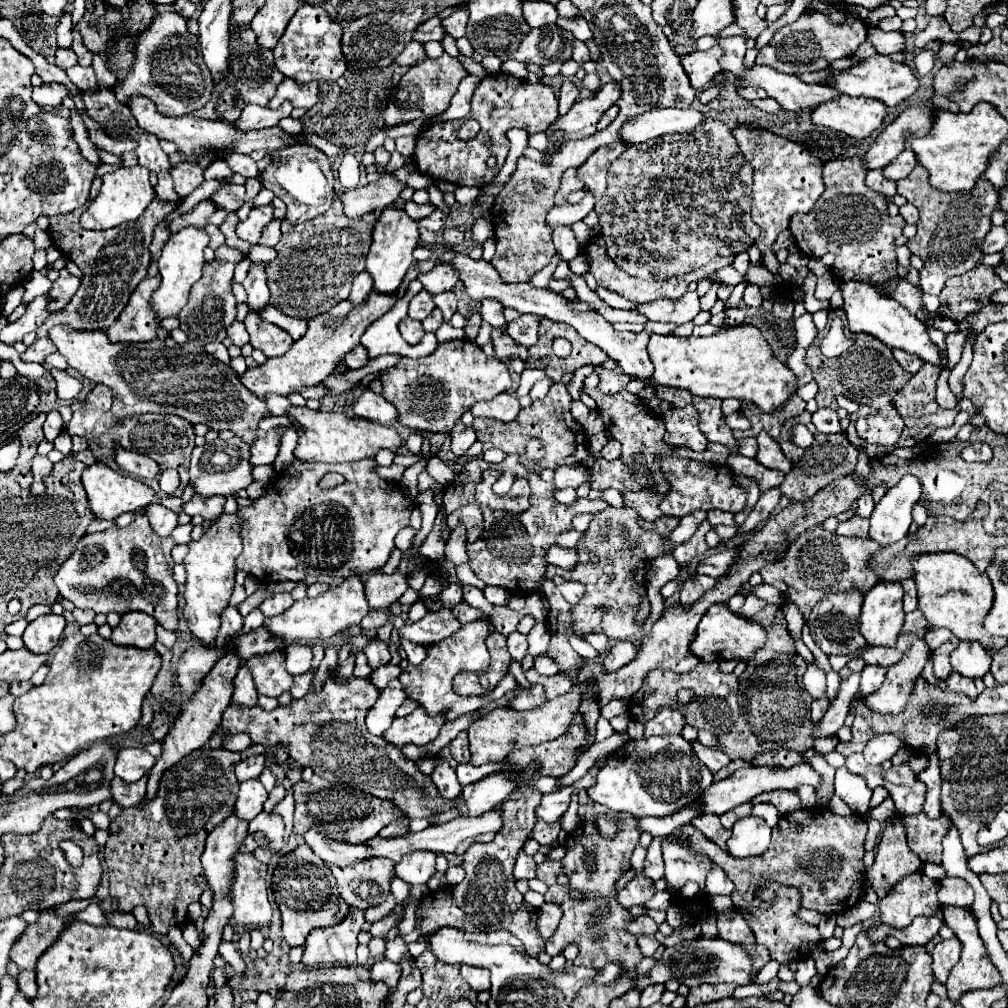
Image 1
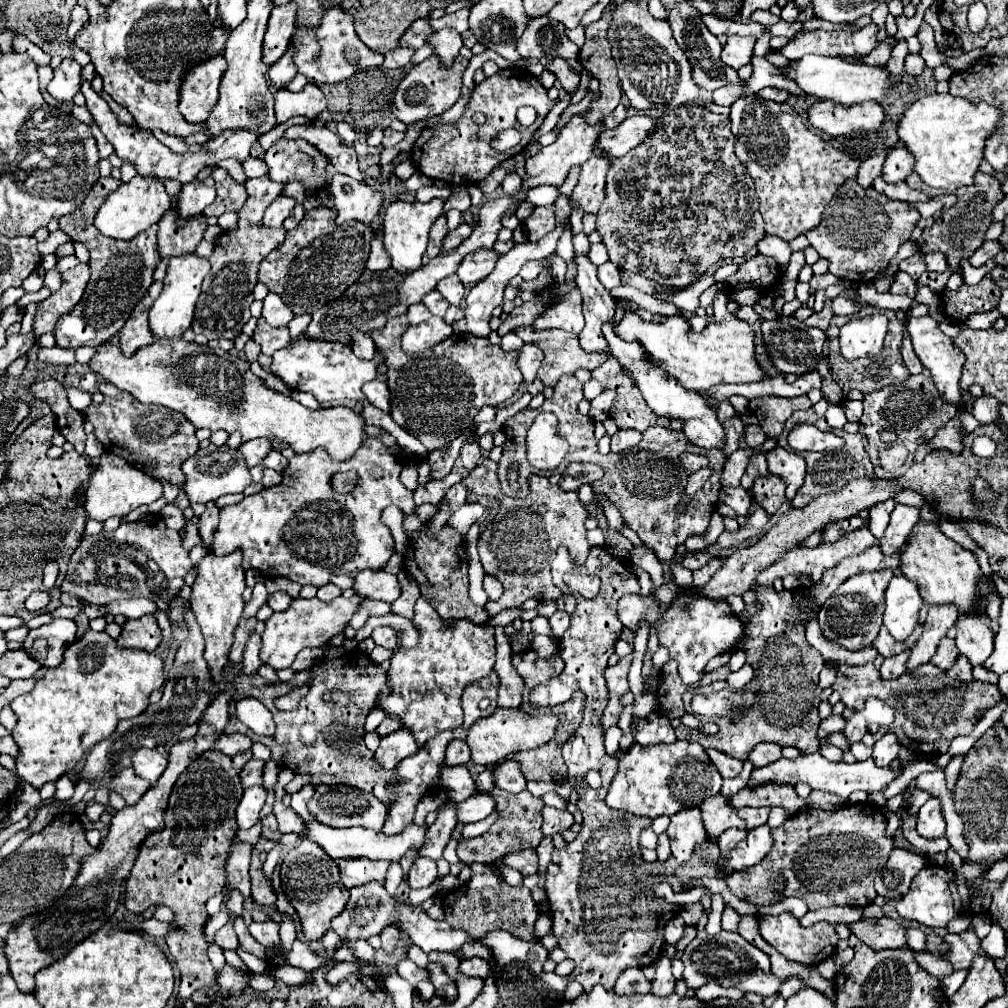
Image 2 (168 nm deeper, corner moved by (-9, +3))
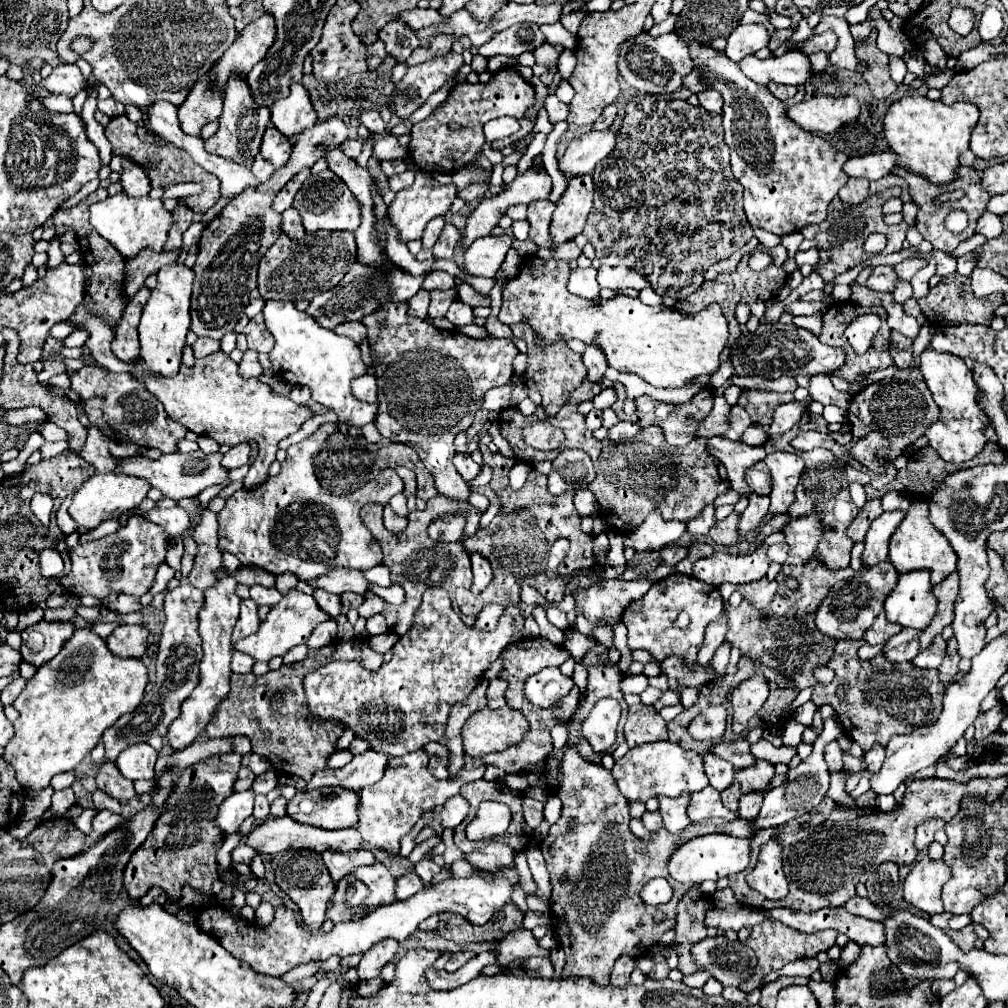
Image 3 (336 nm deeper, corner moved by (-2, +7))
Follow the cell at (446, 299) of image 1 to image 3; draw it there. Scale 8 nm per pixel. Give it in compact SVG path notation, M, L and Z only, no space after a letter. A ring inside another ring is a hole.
M431 272L423 280L423 288L425 290L449 290L449 288L455 288L455 278L447 272Z

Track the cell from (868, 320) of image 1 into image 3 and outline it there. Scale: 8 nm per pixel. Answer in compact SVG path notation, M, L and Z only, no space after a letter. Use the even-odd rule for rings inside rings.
M927 346L921 352L919 360L921 360L919 370L933 394L933 400L941 408L939 420L931 424L931 428L925 432L925 436L929 438L929 446L935 448L937 454L947 462L967 462L983 450L987 442L987 438L983 436L983 428L989 424L989 418L985 416L985 412L981 412L977 404L979 392L973 382L973 374L959 356L949 352L941 354L933 350L933 346Z

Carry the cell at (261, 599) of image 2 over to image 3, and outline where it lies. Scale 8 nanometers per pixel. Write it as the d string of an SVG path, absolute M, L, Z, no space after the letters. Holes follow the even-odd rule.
M249 598L249 600L243 600L241 604L241 616L233 628L233 644L239 642L241 638L247 638L249 634L255 634L257 628L259 628L259 616L257 616L257 604Z

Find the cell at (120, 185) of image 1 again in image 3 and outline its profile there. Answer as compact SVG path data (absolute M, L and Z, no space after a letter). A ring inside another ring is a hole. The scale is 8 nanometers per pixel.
M119 192L115 196L109 196L103 202L93 204L91 208L91 226L107 240L111 242L125 258L133 258L137 256L137 252L141 252L141 248L153 248L153 250L161 250L165 240L167 240L167 232L173 224L171 220L171 212L165 210L161 200L153 200L149 196L141 196L141 198L133 198L133 196L125 196L125 192Z

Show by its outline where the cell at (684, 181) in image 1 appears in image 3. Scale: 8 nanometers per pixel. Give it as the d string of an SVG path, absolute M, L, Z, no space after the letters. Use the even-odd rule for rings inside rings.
M639 96L631 102L627 102L625 118L623 118L623 126L617 134L615 150L611 152L611 156L601 160L601 164L597 164L597 168L593 170L593 182L595 182L593 210L589 212L583 234L593 244L595 252L597 252L597 258L601 260L601 264L609 264L609 266L623 264L623 266L639 272L641 276L645 276L651 282L653 290L661 296L671 296L671 298L691 296L703 284L703 274L711 264L729 258L733 252L737 252L743 244L747 244L753 238L753 228L751 228L751 224L749 224L749 220L743 212L743 204L741 204L743 188L735 180L735 176L731 172L731 166L729 166L729 146L723 142L721 114L709 112L701 106L691 106L687 100L675 100L675 98L659 100L659 98L653 98L653 96Z

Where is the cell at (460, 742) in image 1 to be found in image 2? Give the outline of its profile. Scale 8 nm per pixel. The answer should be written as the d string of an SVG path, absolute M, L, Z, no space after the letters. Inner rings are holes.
M452 740L446 748L446 758L442 766L462 766L470 760L470 748L464 740Z

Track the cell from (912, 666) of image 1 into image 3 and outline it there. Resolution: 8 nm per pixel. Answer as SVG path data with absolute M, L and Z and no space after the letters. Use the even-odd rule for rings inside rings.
M953 572L953 576L949 576L949 580L945 580L945 584L933 586L933 596L937 598L937 614L931 620L929 628L925 628L919 636L921 650L925 650L931 644L931 640L937 634L941 634L941 630L945 626L951 624L951 620L953 620L953 600L957 598L957 588L959 588L957 572Z

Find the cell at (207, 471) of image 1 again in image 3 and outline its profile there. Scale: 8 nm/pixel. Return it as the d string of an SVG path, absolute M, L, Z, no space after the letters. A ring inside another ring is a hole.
M201 450L197 452L175 452L175 454L163 454L159 460L149 460L143 456L137 456L133 460L123 460L121 472L123 474L131 474L131 476L141 476L145 480L149 480L149 484L157 490L161 490L167 498L173 500L181 500L181 498L191 498L191 496L199 496L205 488L215 486L215 484L223 484L229 480L229 470L223 468L221 464L223 454L221 452L213 452L213 454L205 454Z

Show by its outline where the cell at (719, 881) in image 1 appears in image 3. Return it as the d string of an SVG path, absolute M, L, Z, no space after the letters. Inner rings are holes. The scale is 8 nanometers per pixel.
M829 716L825 718L825 728L821 732L821 736L815 740L813 744L813 754L809 758L805 758L797 768L789 770L787 776L789 780L779 786L779 788L771 788L769 792L765 792L765 800L761 806L759 816L751 822L753 832L761 830L761 828L769 828L769 826L781 826L793 818L801 818L803 814L809 814L811 810L815 810L819 806L819 802L825 798L825 792L829 788L829 774L827 774L827 764L823 760L823 748L835 740L841 734L841 722L837 716Z

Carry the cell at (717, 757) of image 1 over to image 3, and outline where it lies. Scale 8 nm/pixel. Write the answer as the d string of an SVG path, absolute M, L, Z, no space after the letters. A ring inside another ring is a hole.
M705 754L703 760L705 760L705 774L707 774L713 788L723 790L729 784L733 784L735 768L727 760L721 760L721 758L713 756L713 754Z

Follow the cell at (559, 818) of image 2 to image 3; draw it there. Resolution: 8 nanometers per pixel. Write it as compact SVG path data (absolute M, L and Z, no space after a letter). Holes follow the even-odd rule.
M525 796L525 800L523 800L523 816L525 816L525 822L531 828L537 828L545 820L545 816L543 816L543 802L537 802L537 800Z

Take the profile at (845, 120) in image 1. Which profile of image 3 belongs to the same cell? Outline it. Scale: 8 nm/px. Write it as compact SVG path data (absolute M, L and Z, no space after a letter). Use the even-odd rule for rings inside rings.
M811 96L791 108L787 116L809 132L835 132L845 122L859 118L861 106L855 96Z

